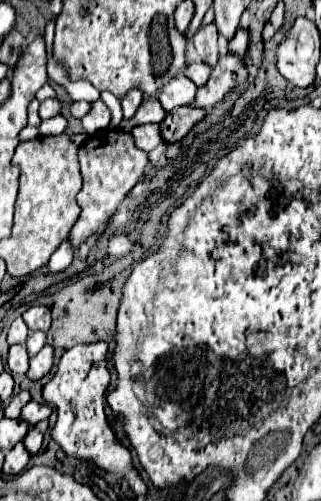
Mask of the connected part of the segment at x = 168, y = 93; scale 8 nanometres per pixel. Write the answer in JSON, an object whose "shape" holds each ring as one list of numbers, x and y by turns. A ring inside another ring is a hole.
{"shape":[[177,75,161,89,157,99,165,111,171,111,173,107,191,105,195,99,195,91,197,91,197,87,191,79,185,79,185,75]]}

